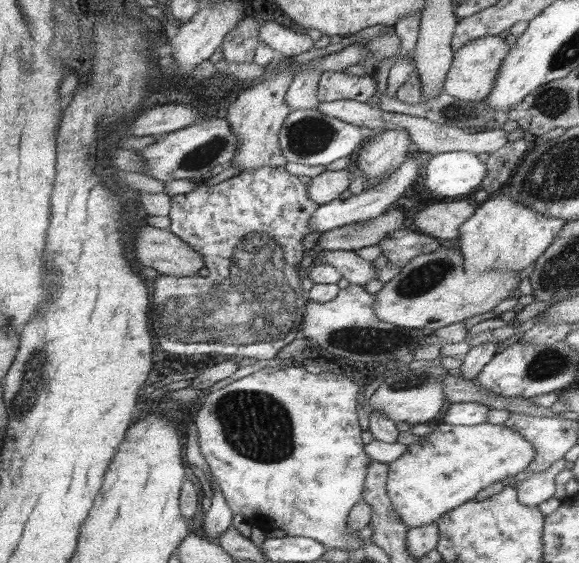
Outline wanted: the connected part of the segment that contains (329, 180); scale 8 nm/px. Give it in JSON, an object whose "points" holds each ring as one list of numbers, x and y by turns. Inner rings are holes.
{"points":[[348,169,321,173,307,183,308,196,320,206,338,199,340,194,348,189,348,179,352,174,354,173,350,173]]}

